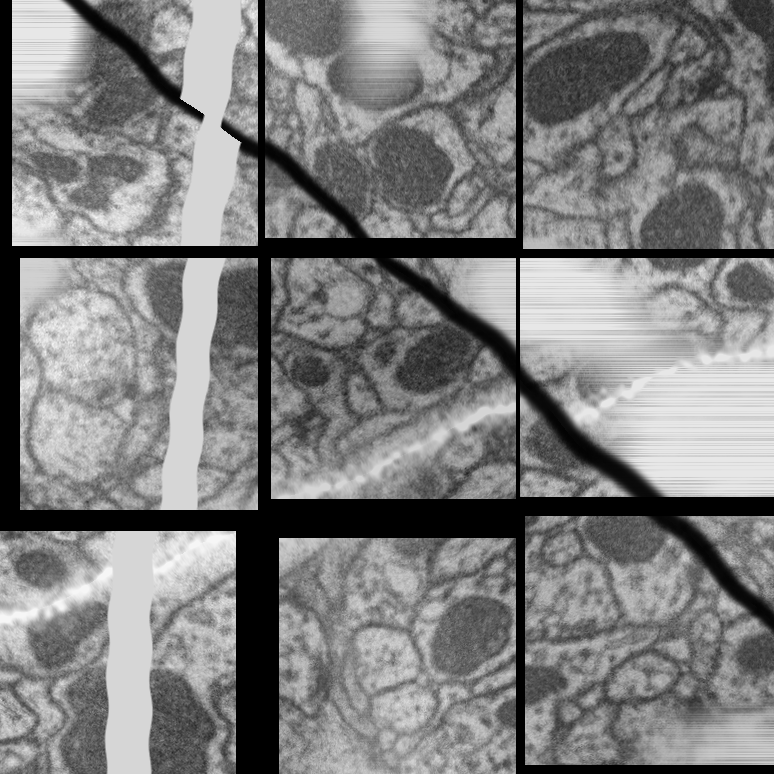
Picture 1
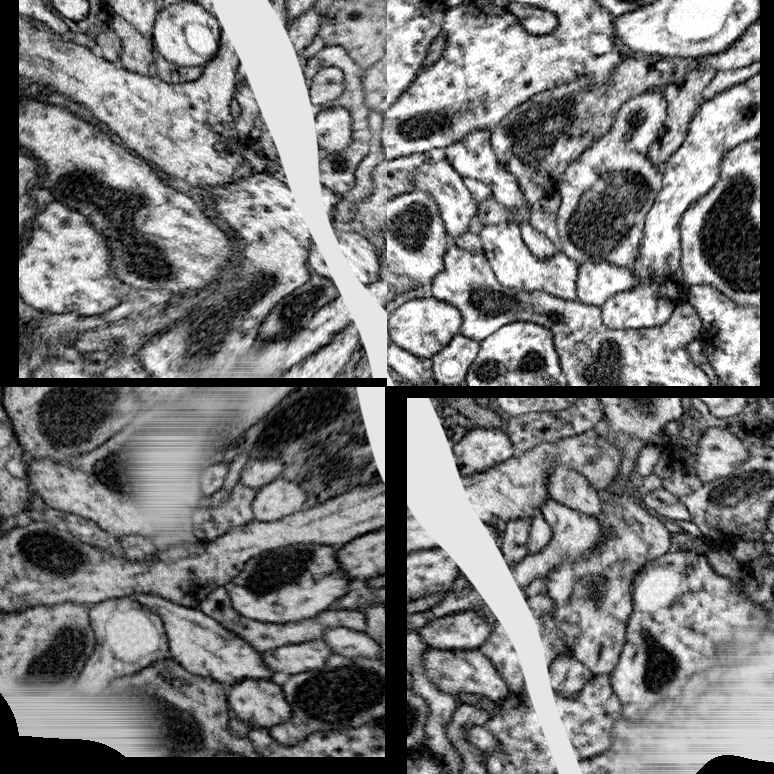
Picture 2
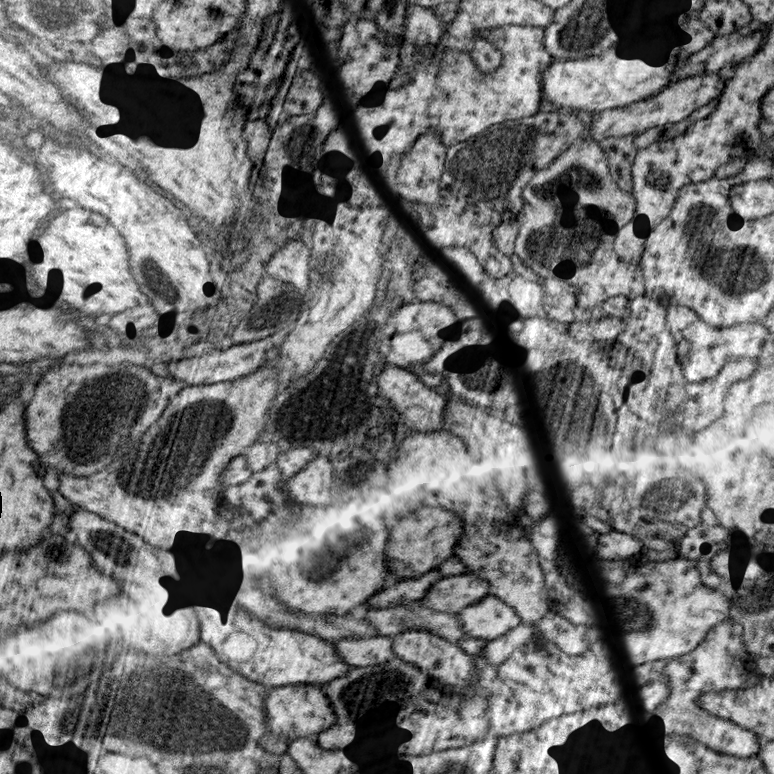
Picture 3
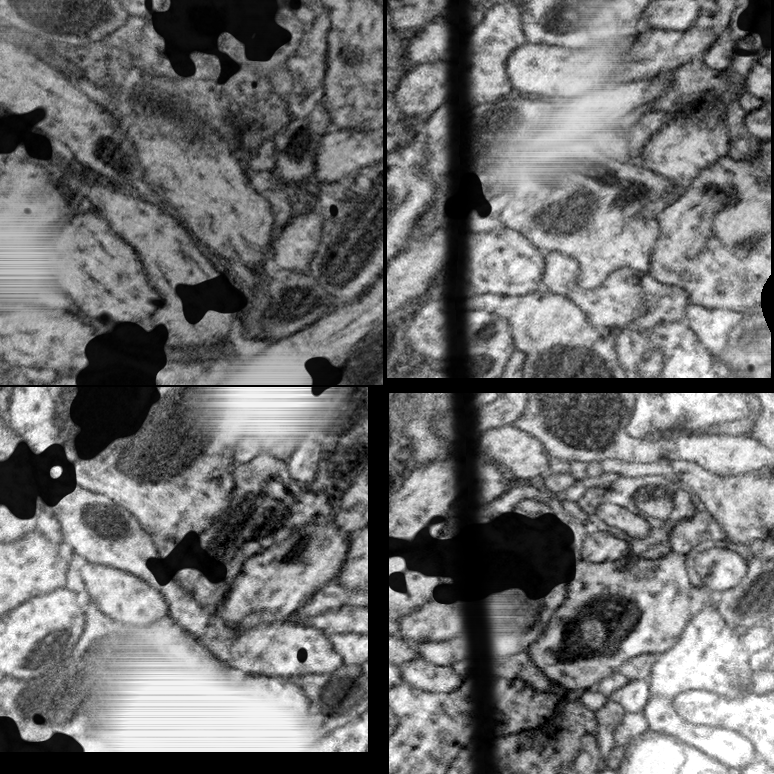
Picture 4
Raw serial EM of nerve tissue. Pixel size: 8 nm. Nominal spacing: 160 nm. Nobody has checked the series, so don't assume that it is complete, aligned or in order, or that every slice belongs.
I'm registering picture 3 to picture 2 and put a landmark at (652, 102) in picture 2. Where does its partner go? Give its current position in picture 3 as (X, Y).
(602, 146)

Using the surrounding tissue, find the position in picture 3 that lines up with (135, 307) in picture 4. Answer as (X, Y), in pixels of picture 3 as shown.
(131, 306)

